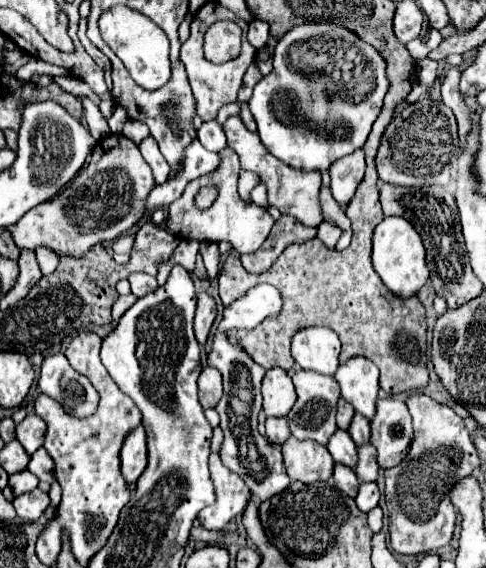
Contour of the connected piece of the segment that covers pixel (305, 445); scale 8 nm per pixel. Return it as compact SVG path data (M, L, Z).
M293 435L283 443L283 459L293 481L315 483L333 475L333 459L327 447L313 441L299 441Z

